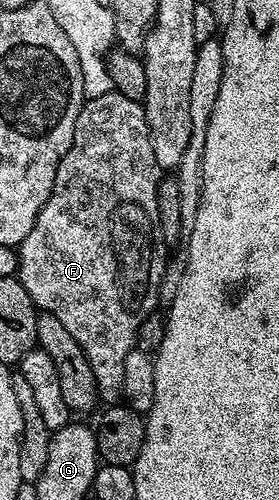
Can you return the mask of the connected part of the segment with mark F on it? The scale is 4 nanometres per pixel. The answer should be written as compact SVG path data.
M115 91L87 98L84 106L80 109L78 123L74 123L74 139L70 143L70 151L66 151L66 155L58 163L58 171L54 175L54 187L50 191L50 199L46 199L30 235L26 235L26 239L18 247L18 276L21 283L26 287L26 291L30 291L30 299L35 303L37 310L52 313L54 319L58 319L58 323L62 323L62 327L66 327L66 331L70 331L74 343L78 343L78 347L82 347L82 351L90 363L90 371L94 371L97 398L105 406L117 404L123 398L122 378L126 368L126 355L130 355L130 351L136 348L139 329L144 321L150 315L155 314L156 305L161 304L160 283L170 260L169 242L165 241L160 231L158 187L161 180L162 170L156 166L154 147L150 139L143 104L134 99L128 99L125 95Z

